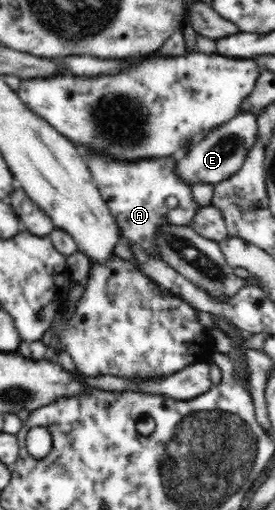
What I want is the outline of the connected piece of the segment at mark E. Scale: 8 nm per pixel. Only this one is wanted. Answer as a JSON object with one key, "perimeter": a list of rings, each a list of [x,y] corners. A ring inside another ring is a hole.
{"perimeter":[[[247,112],[240,113],[194,142],[184,158],[181,156],[177,158],[176,173],[180,175],[180,179],[184,179],[184,183],[191,185],[197,182],[215,185],[223,180],[228,180],[230,176],[234,176],[236,172],[242,169],[252,144],[258,139],[256,117],[256,115]]]}

